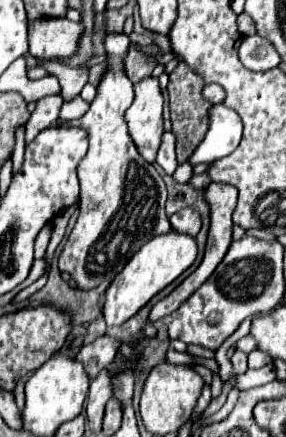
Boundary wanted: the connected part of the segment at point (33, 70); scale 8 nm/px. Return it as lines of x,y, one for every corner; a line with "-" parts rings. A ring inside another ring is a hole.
25,55
25,59
27,59
27,77
29,79
41,79
41,77
47,75
47,71
33,57
27,57

